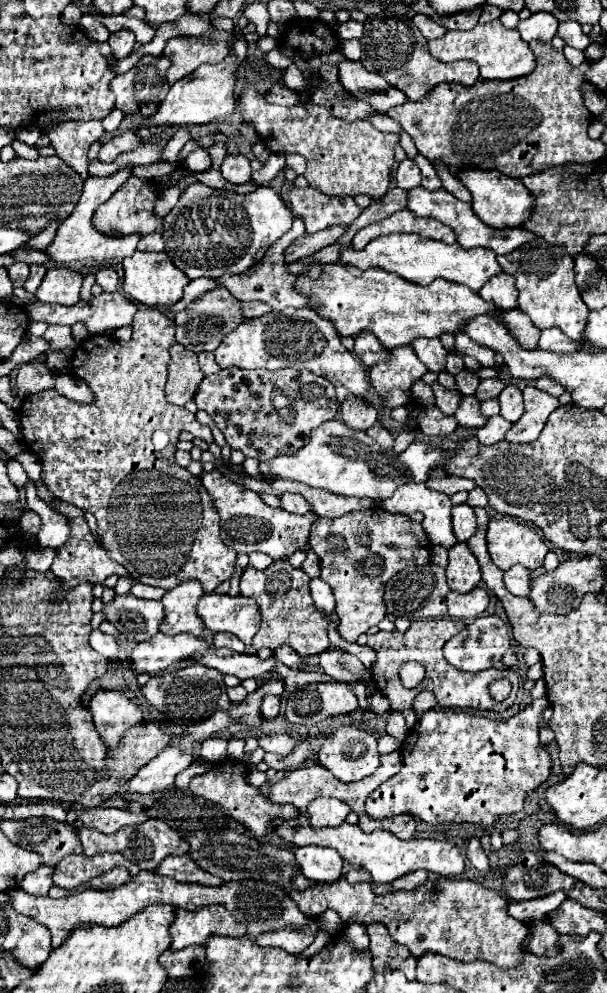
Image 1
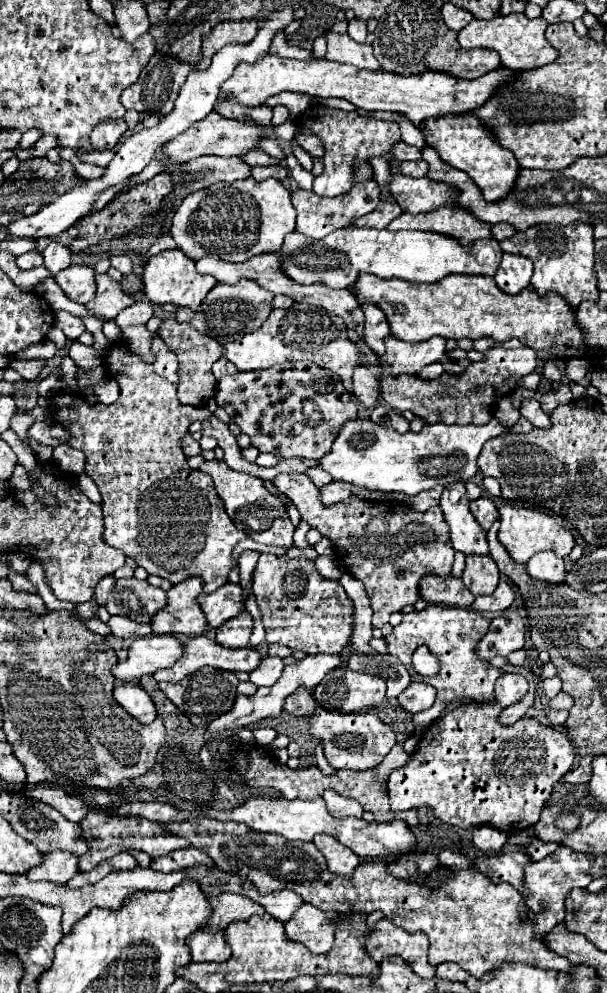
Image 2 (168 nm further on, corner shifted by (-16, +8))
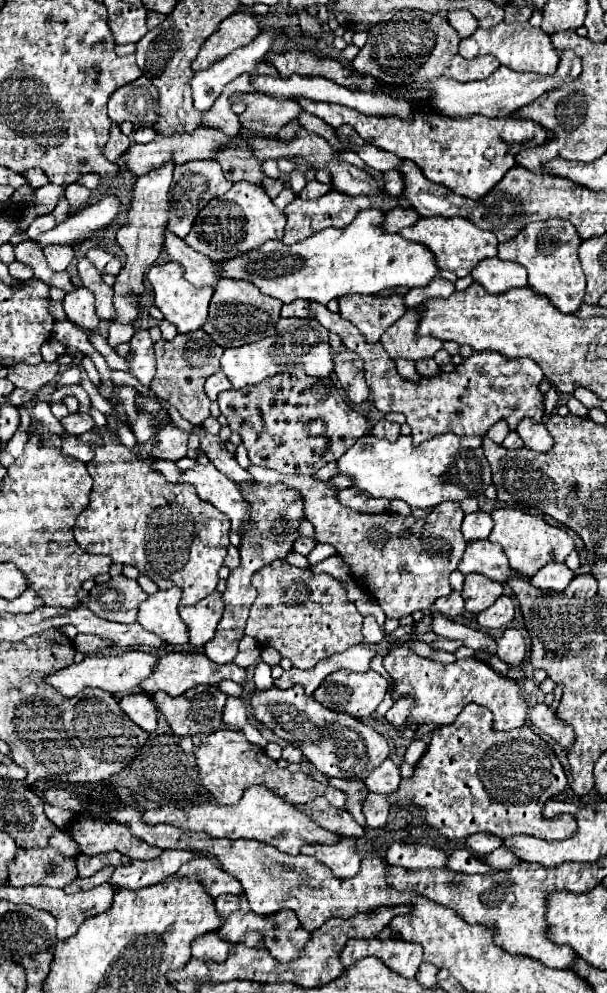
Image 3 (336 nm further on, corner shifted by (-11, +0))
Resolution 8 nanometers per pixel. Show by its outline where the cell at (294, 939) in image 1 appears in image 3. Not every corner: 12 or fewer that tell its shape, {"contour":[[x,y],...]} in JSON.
{"contour":[[220,895],[219,935],[247,947],[265,945],[289,963],[311,933],[297,913],[271,917],[249,909],[246,895]]}

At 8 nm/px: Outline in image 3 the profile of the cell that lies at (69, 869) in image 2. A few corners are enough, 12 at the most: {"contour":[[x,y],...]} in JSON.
{"contour":[[19,849],[9,885],[65,887],[75,861],[55,849]]}

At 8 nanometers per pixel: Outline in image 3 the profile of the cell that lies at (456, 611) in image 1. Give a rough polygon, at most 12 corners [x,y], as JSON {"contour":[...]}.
{"contour":[[501,595],[491,607],[477,615],[483,629],[507,627],[515,605]]}

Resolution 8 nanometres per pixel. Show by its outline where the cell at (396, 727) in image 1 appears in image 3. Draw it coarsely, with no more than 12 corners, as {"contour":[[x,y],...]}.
{"contour":[[403,695],[387,711],[385,719],[395,727],[409,721],[413,695]]}

